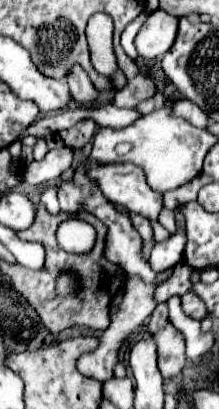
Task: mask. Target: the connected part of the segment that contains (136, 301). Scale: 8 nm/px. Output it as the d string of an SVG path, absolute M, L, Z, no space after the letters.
M172 267L170 269L166 269L166 271L160 271L160 273L156 273L156 281L154 283L144 283L138 275L132 275L132 277L128 277L130 279L130 289L126 289L126 293L124 293L124 301L122 301L122 305L116 309L116 307L112 307L110 311L110 315L112 315L112 321L110 321L110 327L104 331L104 335L100 337L100 345L98 345L98 349L96 351L92 351L92 353L86 353L86 355L82 355L82 359L78 361L78 371L82 371L82 375L86 375L86 377L92 377L92 379L98 379L98 381L106 381L106 379L112 379L114 377L114 365L118 363L118 353L120 353L120 349L122 349L122 345L124 345L124 341L126 341L126 337L130 335L130 333L134 333L148 317L150 317L150 313L156 309L156 299L154 299L154 291L156 291L156 287L160 285L160 283L164 283L170 275L172 275Z

